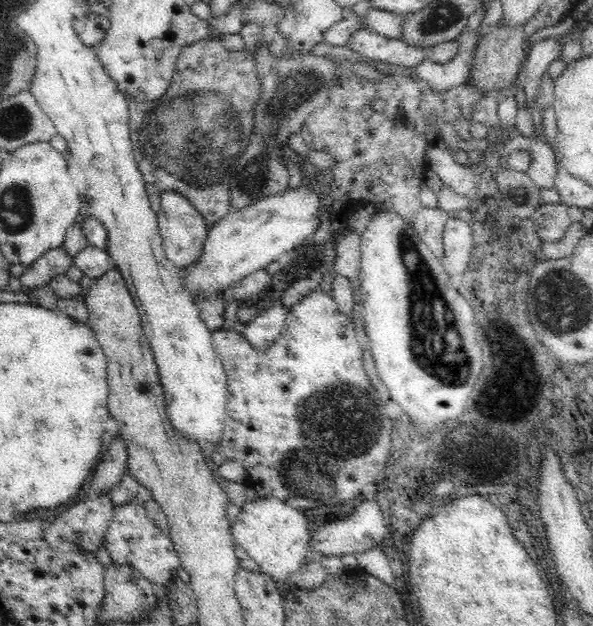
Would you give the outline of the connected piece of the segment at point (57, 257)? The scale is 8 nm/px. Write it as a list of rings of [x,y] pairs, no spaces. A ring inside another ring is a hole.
[[[62,247],[54,248],[37,258],[19,277],[22,290],[46,286],[56,275],[65,274],[73,265],[73,258]]]

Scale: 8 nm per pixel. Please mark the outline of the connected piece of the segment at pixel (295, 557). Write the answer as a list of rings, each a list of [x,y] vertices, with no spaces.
[[[257,496],[254,501],[246,500],[242,504],[238,517],[231,523],[231,534],[235,542],[258,564],[260,572],[269,576],[278,586],[283,586],[289,583],[289,578],[299,570],[310,554],[308,523],[301,509],[292,508],[272,496]]]

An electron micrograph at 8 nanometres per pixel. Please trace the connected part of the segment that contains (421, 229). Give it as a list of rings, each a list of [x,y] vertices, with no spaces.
[[[422,207],[416,212],[412,220],[414,228],[418,233],[419,239],[432,251],[437,257],[442,256],[444,252],[444,243],[442,243],[442,232],[450,214],[444,212],[438,207]]]

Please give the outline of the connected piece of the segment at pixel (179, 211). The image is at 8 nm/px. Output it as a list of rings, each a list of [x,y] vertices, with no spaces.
[[[173,190],[161,191],[161,205],[157,212],[157,223],[168,260],[180,269],[191,267],[202,254],[204,242],[208,236],[204,217],[192,206],[192,203]]]

